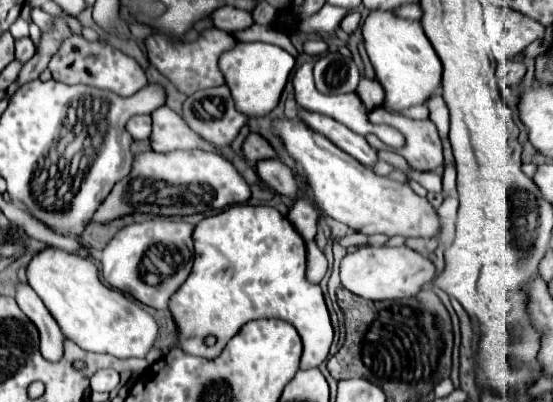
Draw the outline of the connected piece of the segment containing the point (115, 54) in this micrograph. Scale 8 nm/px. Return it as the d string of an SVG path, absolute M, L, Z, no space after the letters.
M83 36L65 38L65 42L61 42L57 54L53 54L53 60L49 60L47 68L51 70L51 74L57 82L103 88L103 90L111 90L119 96L131 96L133 92L139 92L141 88L147 86L143 68L131 56L113 48L109 42L103 42L103 40L89 42Z

